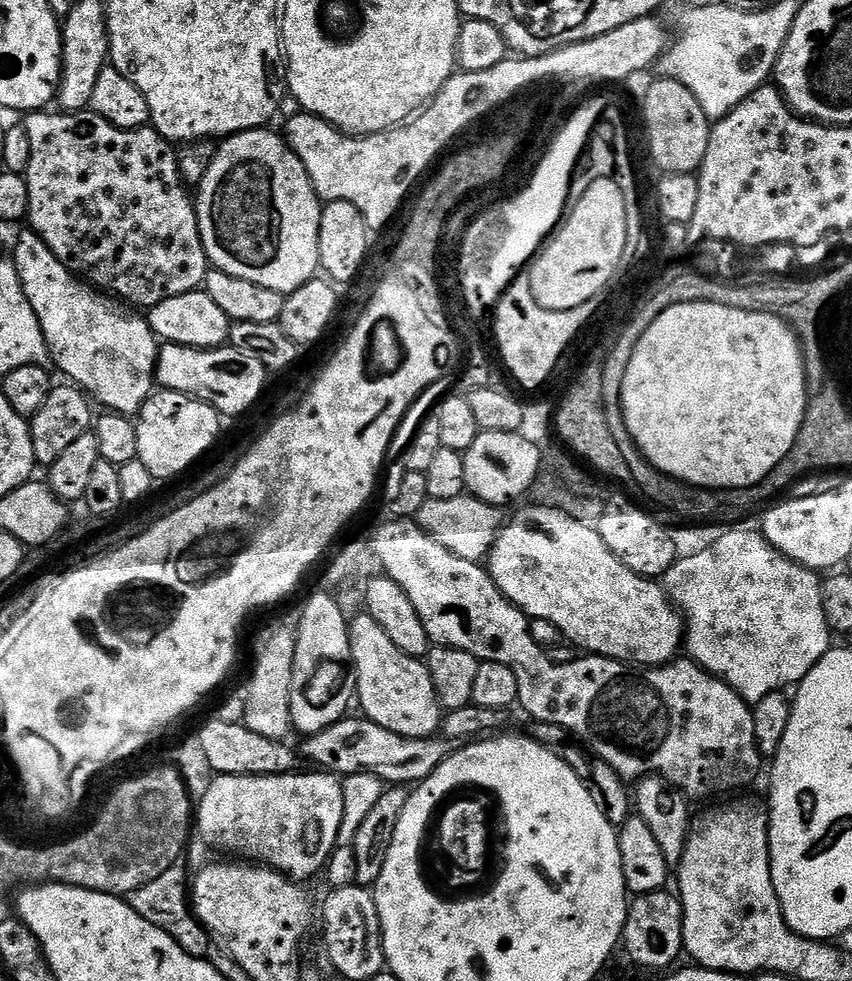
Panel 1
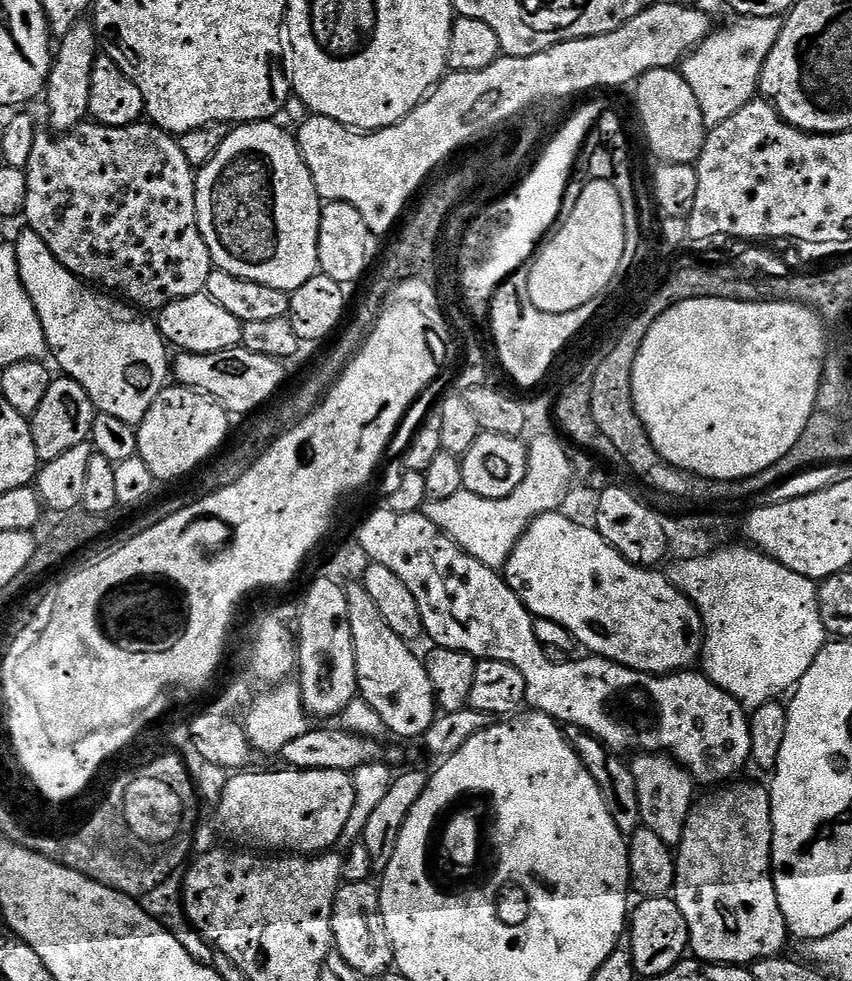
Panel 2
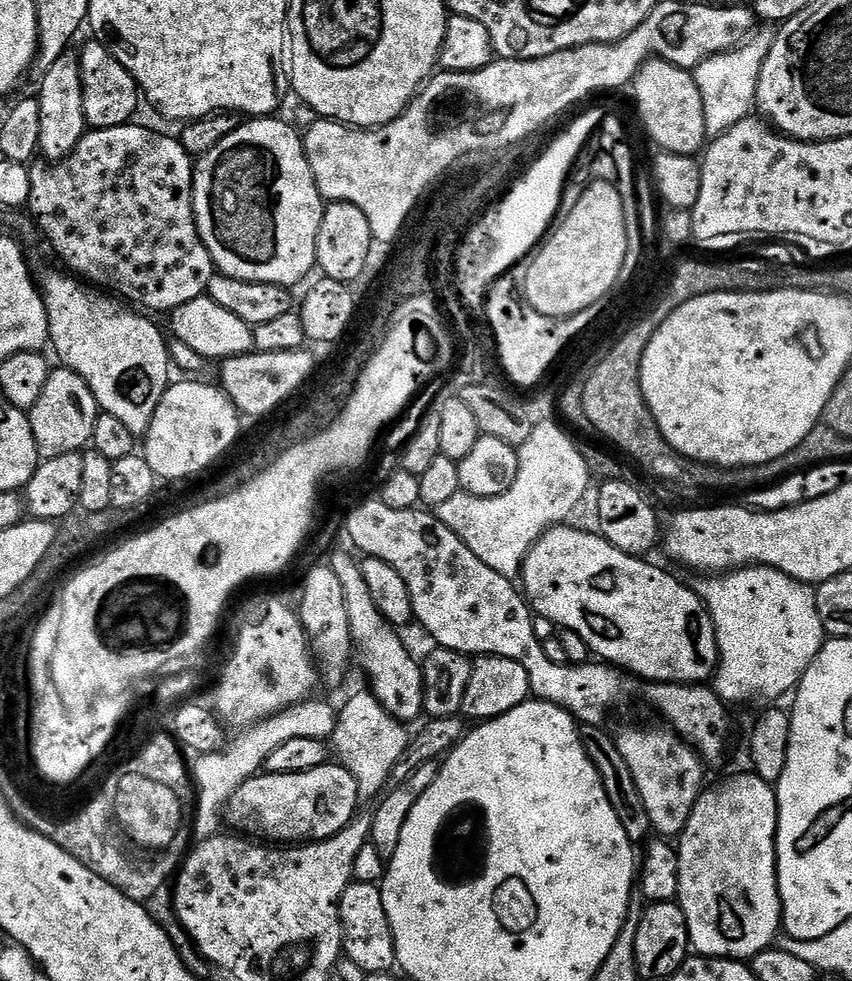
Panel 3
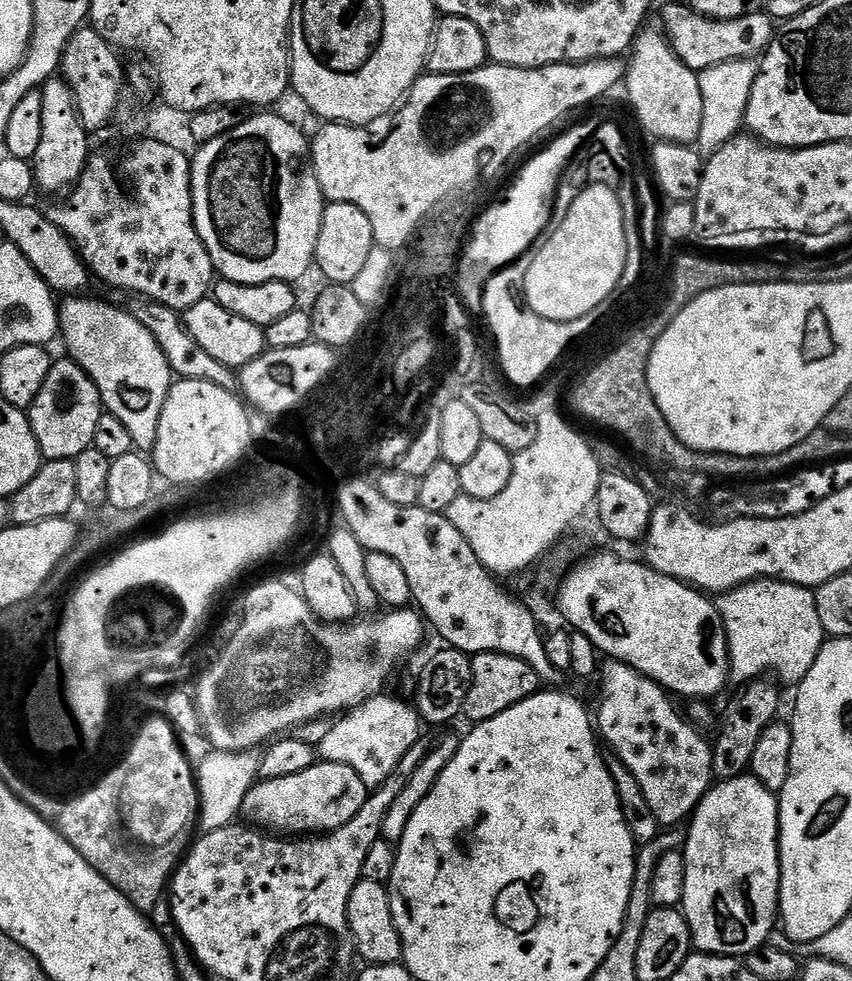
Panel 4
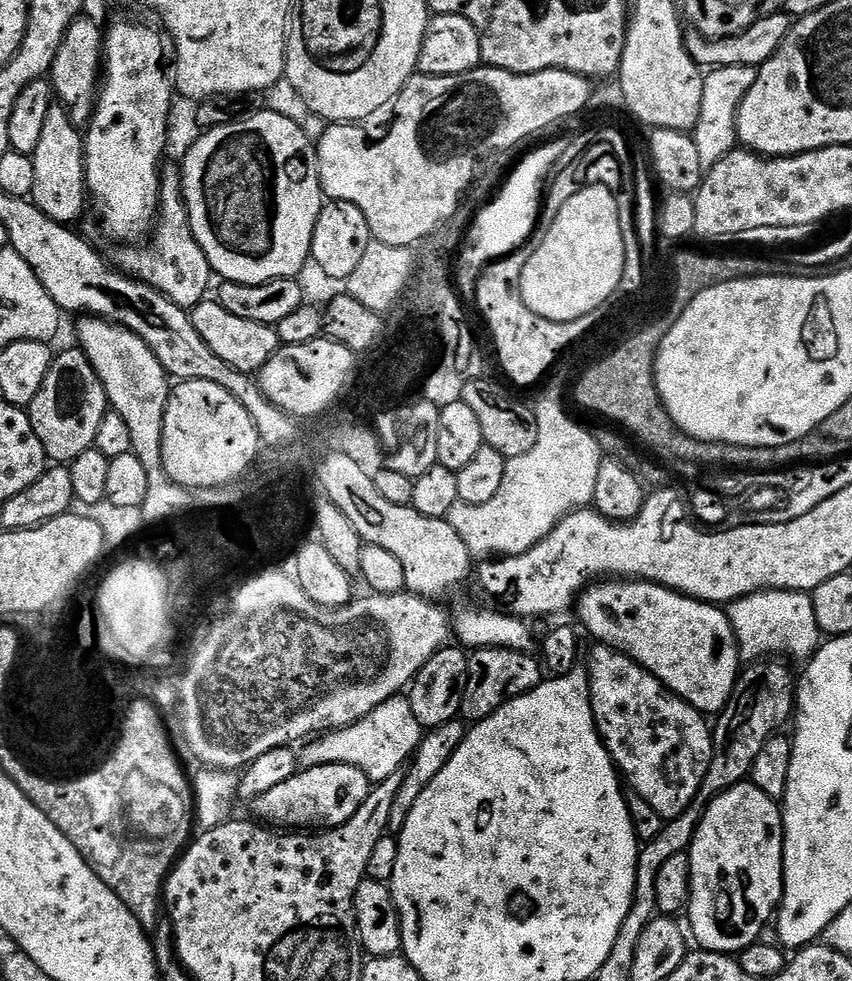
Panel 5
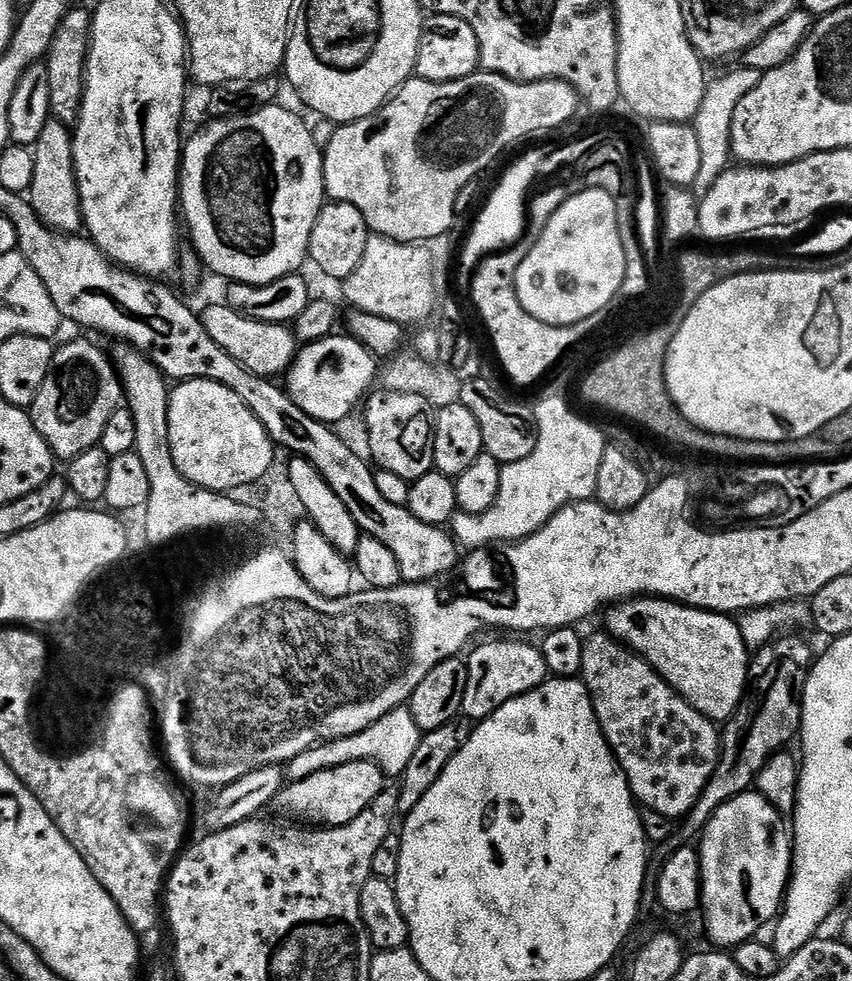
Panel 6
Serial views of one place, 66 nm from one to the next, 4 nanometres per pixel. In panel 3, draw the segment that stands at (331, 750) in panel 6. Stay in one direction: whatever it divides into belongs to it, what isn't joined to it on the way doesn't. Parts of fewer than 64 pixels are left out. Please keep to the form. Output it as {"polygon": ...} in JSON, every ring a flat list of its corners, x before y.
{"polygon":[[371,691,356,692,344,705,339,705,336,729,330,740,333,745,344,744,339,759,343,767,354,774,361,801,375,801,389,787,394,766,398,758,402,758,410,739,410,732,404,728,407,727,395,720]]}

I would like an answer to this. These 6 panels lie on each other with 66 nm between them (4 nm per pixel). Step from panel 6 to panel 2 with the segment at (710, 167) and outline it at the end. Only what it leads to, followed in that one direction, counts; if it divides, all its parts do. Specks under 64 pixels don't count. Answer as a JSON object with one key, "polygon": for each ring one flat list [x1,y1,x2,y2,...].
{"polygon":[[736,18,725,28,717,27,711,36,688,53,682,61,682,74,702,106,705,125,709,129,726,122,730,114,738,114,742,106,757,99,762,66,778,42,784,20,781,18]]}

